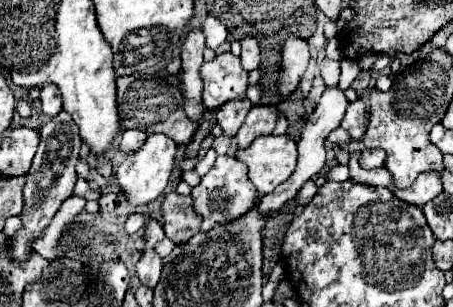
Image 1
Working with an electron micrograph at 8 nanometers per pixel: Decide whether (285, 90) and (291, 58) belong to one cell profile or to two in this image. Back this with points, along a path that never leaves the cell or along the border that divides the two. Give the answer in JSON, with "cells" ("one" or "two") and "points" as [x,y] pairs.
{"cells":"one","points":[[286,74]]}

